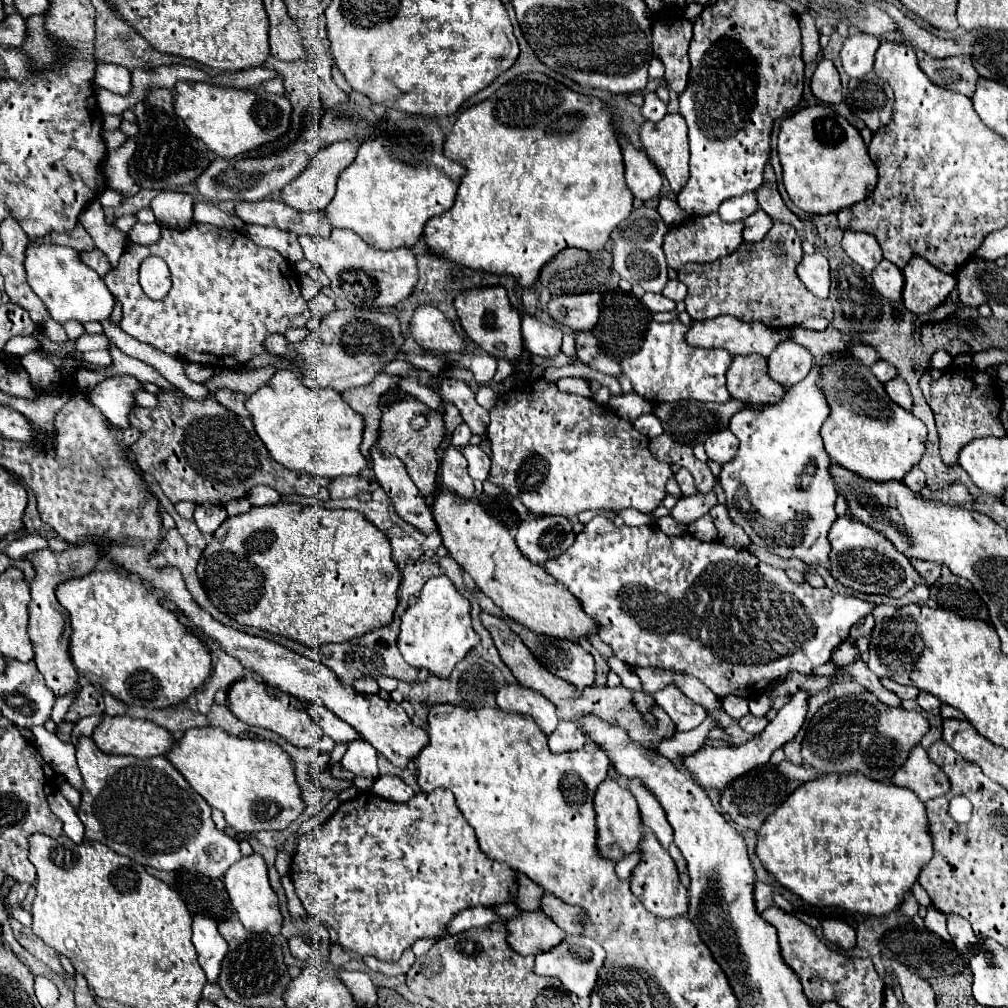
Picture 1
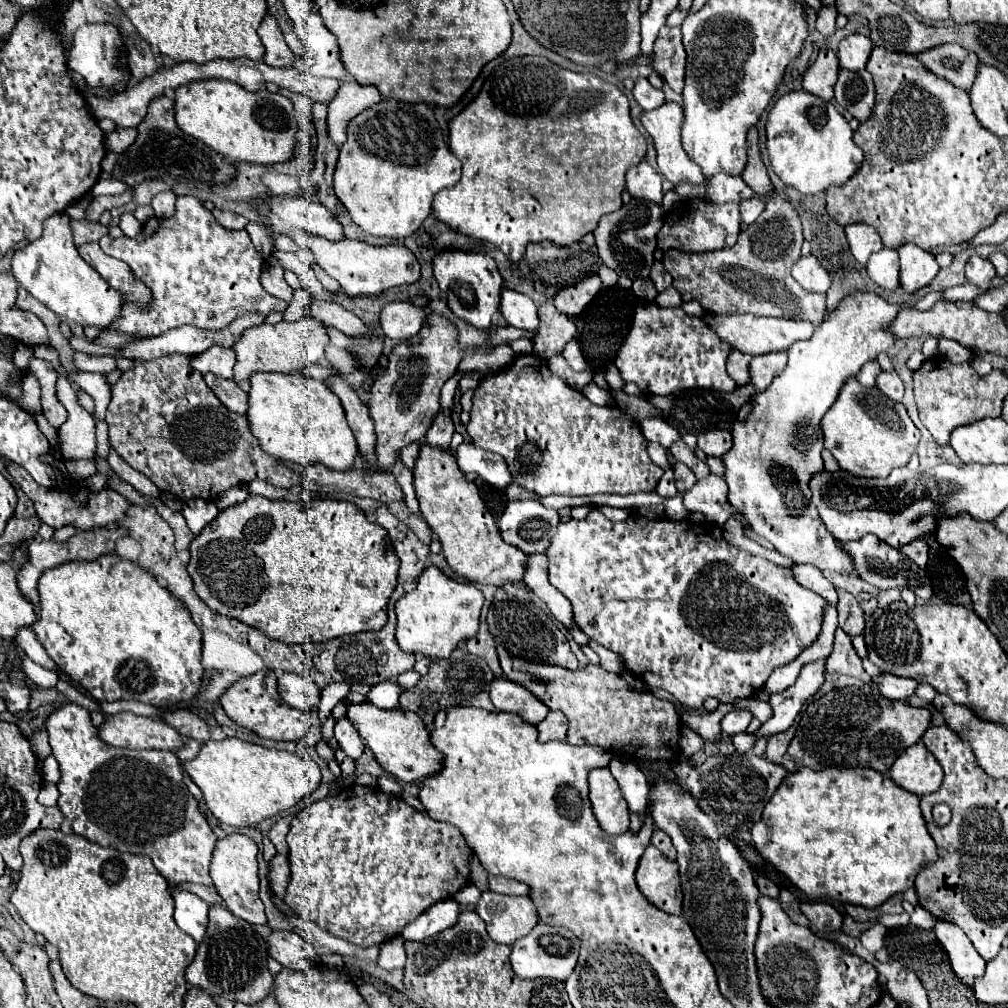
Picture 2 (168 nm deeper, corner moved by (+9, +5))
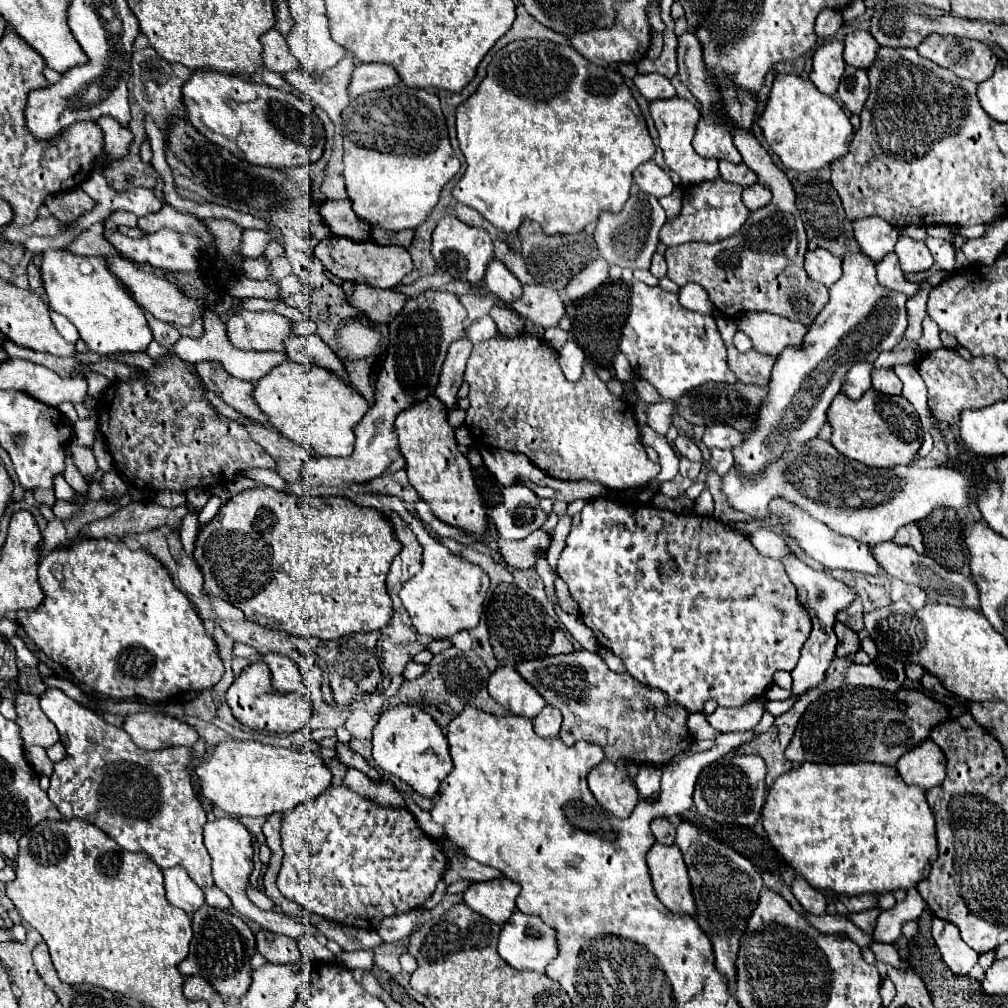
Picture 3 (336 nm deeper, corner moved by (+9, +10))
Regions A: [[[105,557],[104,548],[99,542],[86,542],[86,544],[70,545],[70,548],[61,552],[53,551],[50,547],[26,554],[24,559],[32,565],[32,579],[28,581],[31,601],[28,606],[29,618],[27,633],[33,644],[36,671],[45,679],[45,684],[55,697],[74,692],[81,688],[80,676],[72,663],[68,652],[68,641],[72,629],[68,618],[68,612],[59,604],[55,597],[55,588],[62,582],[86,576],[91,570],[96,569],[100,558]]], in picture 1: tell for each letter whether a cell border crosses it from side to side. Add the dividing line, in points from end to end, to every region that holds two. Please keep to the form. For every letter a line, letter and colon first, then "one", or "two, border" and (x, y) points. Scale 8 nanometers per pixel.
A: one

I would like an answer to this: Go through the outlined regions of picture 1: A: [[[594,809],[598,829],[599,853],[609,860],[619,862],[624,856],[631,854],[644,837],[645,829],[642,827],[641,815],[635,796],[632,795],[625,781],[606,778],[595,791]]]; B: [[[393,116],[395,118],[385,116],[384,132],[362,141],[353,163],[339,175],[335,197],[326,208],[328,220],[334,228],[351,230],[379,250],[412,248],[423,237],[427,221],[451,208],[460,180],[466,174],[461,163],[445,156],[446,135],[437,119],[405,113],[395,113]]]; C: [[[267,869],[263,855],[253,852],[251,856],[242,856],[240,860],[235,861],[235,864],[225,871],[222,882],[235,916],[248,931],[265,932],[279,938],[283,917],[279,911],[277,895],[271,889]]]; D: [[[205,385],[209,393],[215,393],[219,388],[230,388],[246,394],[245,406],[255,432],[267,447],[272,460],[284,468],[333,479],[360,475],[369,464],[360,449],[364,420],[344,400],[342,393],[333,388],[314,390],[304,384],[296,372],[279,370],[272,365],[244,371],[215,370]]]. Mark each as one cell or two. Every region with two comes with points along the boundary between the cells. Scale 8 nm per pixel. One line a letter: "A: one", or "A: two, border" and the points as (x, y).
A: one
B: one
C: one
D: two, border (278, 369), (263, 383), (248, 397)

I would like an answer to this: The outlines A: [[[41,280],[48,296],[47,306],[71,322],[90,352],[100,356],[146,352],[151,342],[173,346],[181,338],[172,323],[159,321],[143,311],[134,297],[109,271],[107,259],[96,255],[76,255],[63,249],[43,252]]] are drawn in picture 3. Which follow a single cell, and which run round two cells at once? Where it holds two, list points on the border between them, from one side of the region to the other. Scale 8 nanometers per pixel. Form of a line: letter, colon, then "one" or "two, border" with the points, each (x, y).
A: two, border (144, 311), (145, 320), (149, 325), (154, 340)

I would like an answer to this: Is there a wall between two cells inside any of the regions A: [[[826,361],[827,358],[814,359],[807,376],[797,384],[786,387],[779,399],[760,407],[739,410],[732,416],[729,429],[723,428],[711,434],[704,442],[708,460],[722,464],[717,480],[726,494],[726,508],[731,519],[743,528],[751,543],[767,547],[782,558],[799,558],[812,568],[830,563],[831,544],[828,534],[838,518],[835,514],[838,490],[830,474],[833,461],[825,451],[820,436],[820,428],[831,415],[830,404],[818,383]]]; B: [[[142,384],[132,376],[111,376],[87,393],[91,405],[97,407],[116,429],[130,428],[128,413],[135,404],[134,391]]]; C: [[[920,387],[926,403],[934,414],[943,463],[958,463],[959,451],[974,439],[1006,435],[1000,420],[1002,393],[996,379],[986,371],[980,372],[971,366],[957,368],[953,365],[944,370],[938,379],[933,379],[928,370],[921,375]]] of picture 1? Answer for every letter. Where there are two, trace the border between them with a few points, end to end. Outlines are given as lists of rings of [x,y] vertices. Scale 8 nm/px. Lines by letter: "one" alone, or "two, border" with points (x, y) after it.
A: two, border (730, 428), (730, 431), (738, 440), (738, 448), (736, 454), (722, 465)
B: one
C: one

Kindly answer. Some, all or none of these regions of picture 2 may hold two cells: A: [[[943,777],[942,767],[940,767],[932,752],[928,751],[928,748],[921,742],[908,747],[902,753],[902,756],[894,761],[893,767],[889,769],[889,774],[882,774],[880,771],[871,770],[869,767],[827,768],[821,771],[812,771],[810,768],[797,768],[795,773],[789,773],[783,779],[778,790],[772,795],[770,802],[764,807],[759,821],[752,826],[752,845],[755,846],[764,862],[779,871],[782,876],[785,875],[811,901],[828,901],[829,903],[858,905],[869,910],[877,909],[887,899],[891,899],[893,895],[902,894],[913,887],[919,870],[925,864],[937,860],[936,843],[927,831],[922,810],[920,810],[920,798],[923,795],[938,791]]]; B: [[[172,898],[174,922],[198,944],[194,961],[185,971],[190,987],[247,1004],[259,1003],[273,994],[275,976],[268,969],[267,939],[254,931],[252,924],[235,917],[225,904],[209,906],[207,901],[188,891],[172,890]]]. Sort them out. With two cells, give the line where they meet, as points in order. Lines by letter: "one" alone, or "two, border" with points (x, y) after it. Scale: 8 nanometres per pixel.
A: two, border (889, 774), (899, 786), (920, 796)
B: two, border (209, 906), (205, 936), (199, 944)

